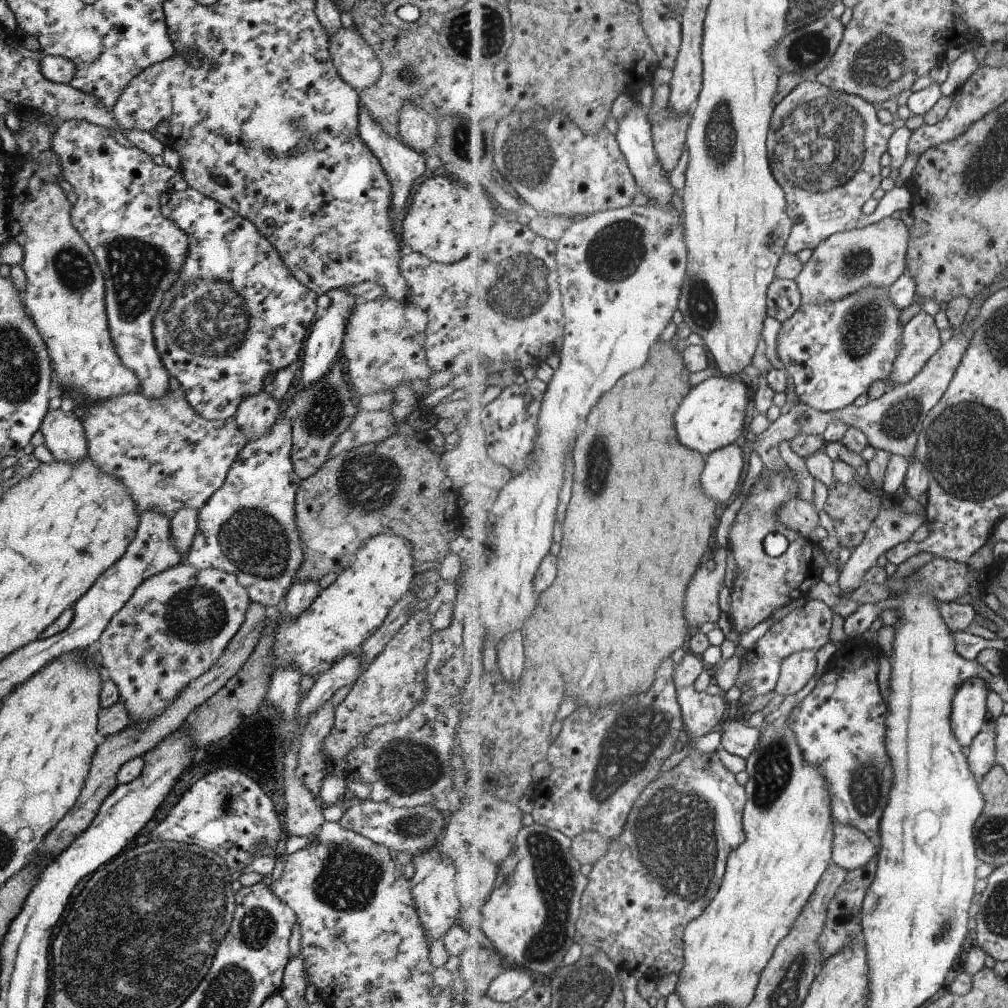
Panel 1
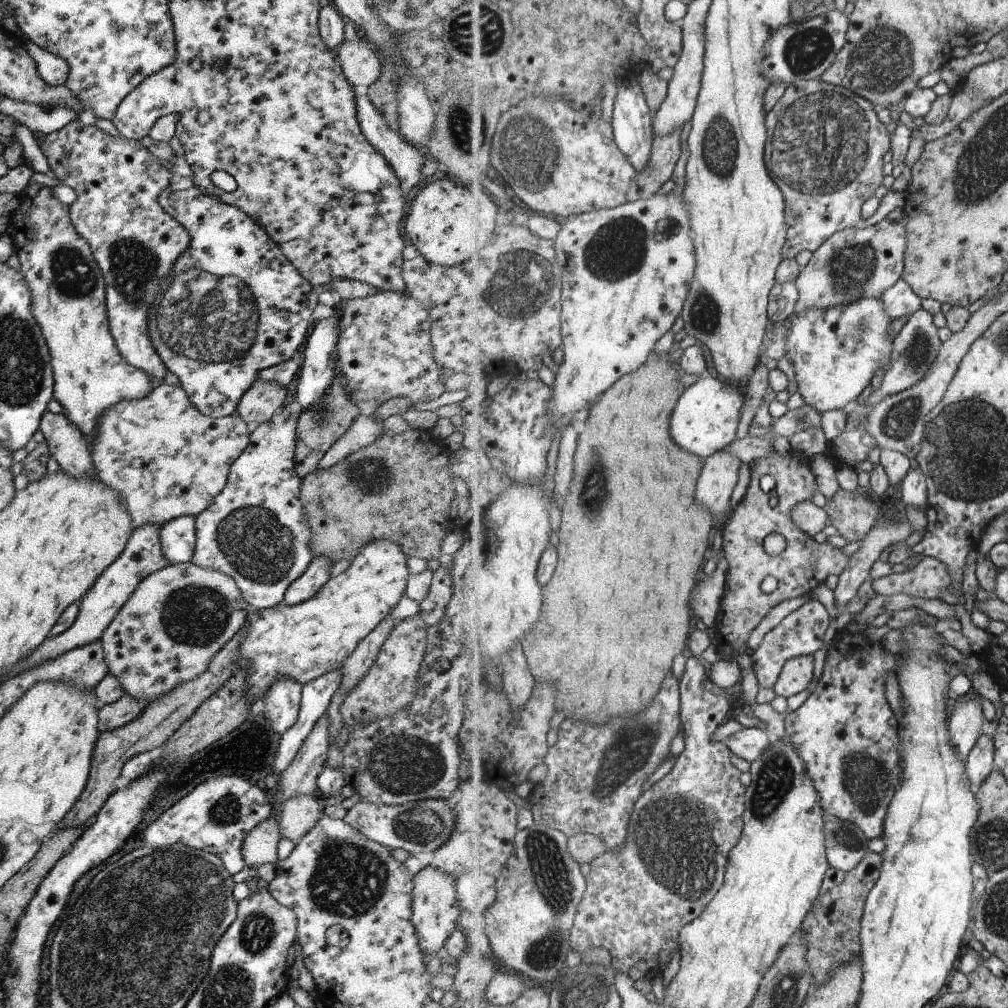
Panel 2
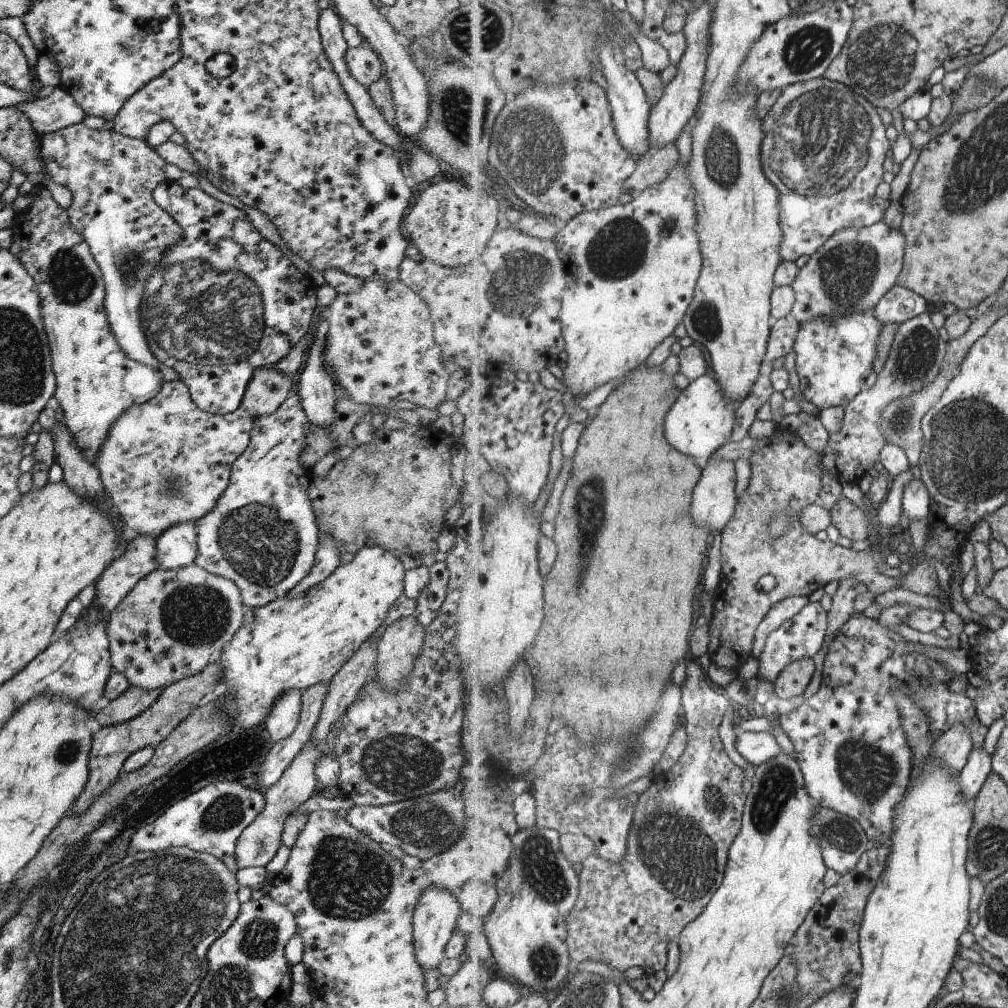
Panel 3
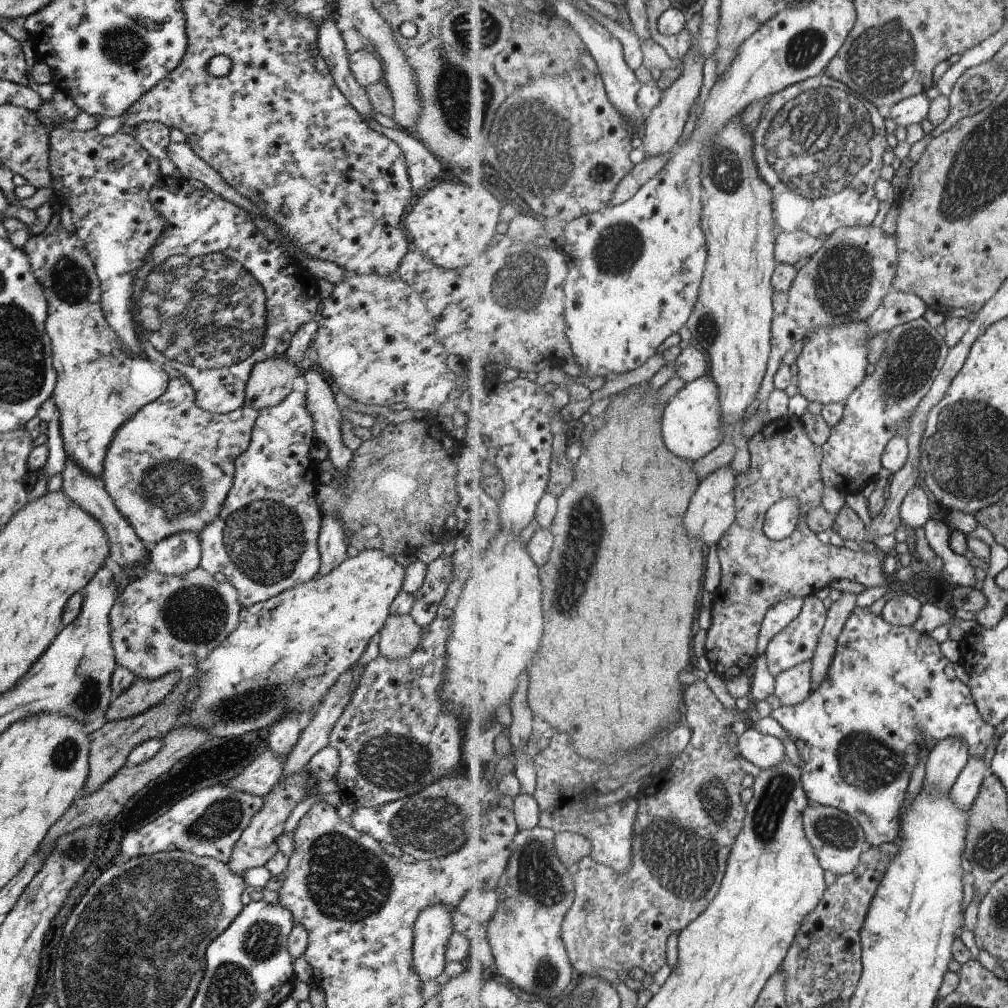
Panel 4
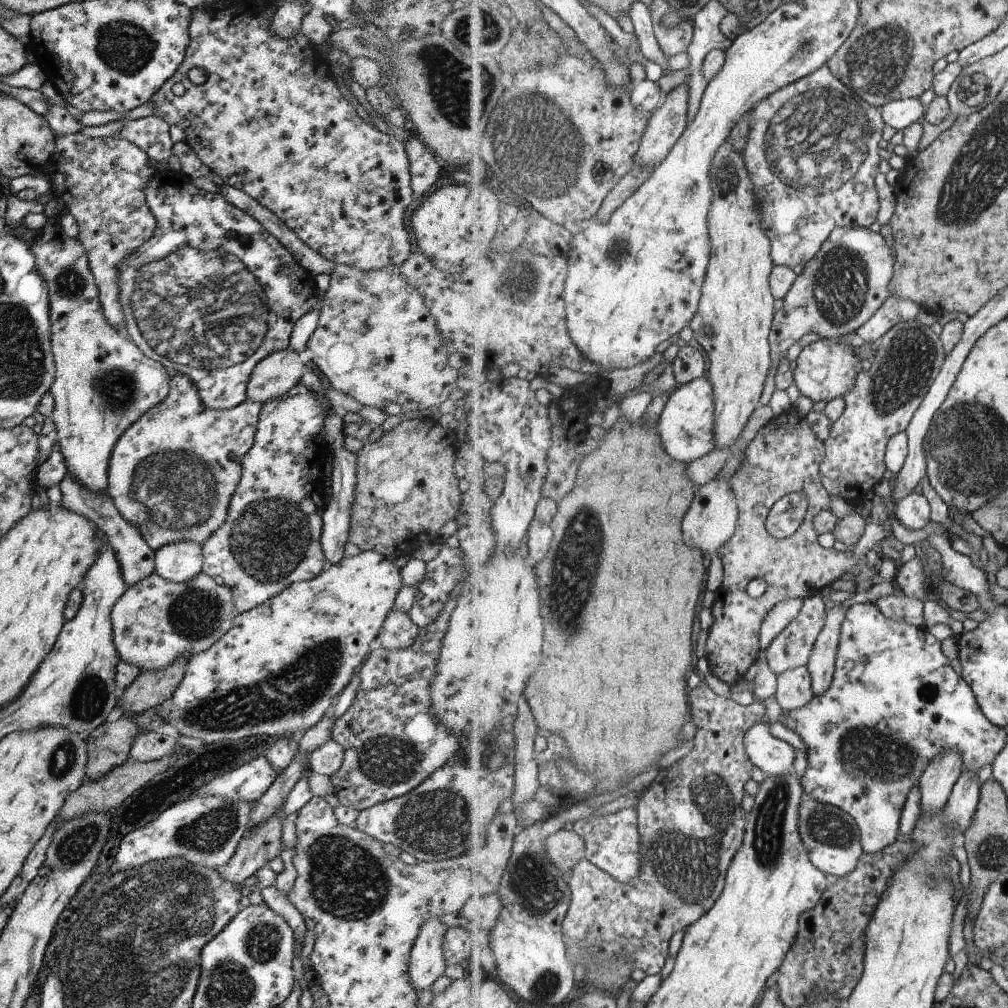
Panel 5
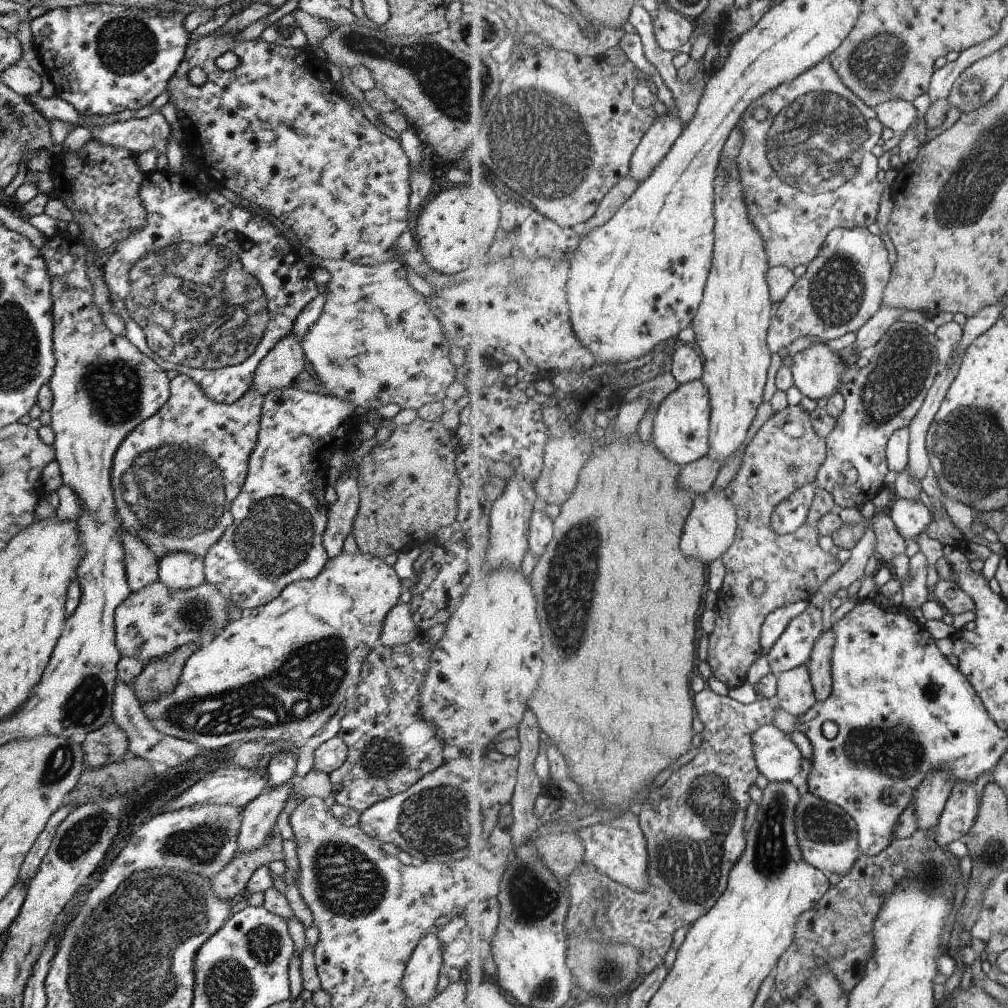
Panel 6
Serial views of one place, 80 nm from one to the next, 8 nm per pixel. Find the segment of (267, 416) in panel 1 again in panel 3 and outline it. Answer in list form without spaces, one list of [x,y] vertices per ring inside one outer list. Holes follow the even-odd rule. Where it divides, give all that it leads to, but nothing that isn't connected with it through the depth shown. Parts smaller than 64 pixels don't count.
[[[274,366],[259,367],[252,372],[240,406],[253,418],[267,416],[287,398],[291,377],[278,373]]]

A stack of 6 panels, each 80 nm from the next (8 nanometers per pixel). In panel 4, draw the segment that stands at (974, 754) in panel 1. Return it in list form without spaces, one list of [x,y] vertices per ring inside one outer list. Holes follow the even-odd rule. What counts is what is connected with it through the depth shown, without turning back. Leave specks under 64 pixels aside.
[[[973,755],[967,766],[960,772],[959,778],[949,792],[951,798],[962,808],[969,812],[975,807],[977,797],[980,795],[984,780],[987,776],[987,762],[981,755]]]

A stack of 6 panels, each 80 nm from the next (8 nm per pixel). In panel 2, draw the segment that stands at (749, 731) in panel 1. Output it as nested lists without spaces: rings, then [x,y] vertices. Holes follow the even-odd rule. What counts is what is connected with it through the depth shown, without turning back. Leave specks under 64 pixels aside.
[[[743,727],[728,737],[727,746],[731,752],[752,763],[770,747],[772,735],[764,728]]]

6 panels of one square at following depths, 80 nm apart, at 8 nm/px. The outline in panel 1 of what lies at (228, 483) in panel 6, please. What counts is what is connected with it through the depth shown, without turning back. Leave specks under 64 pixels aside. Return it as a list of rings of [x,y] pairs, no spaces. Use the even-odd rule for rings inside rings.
[[[168,390],[161,399],[148,399],[139,393],[123,393],[90,403],[73,404],[69,398],[62,400],[65,406],[78,413],[87,443],[87,456],[104,473],[113,475],[124,484],[135,503],[138,516],[147,509],[165,513],[169,518],[179,507],[191,507],[198,511],[211,493],[221,486],[230,464],[247,442],[234,417],[222,421],[205,420],[188,406],[179,390]]]

